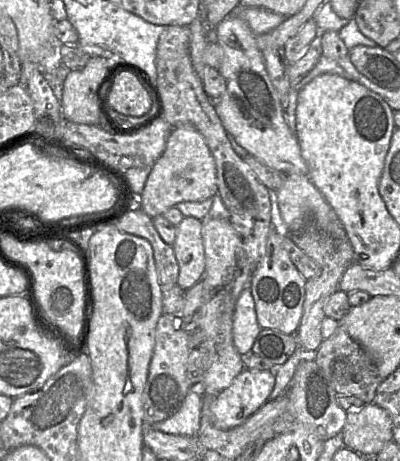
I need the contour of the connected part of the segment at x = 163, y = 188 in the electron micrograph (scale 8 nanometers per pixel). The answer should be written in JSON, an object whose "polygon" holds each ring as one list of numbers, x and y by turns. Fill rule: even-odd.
{"polygon":[[192,124,172,128,165,150,152,166,138,206,151,218,163,215,180,202,200,202,218,193,216,165,204,139]]}

